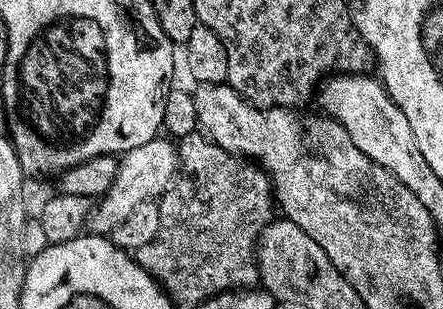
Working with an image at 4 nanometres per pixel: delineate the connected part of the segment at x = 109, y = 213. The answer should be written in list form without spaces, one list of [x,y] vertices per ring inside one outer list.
[[[156,137],[125,152],[118,159],[118,172],[108,193],[97,200],[96,210],[88,220],[89,230],[96,235],[109,236],[120,224],[128,221],[128,216],[132,214],[132,209],[136,209],[136,205],[161,199],[162,194],[175,182],[179,171],[178,148],[169,138]]]

